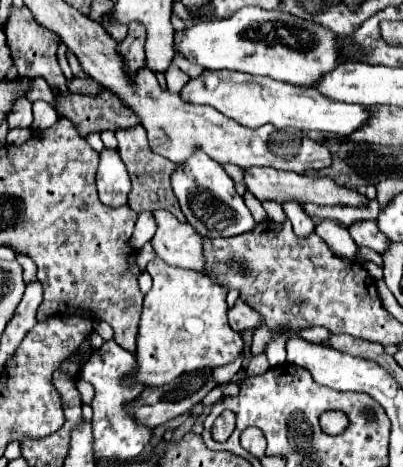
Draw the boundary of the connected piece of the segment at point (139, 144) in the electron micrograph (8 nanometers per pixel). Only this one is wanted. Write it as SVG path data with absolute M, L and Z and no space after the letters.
M136 126L136 128L128 128L128 130L120 130L116 132L116 138L118 138L118 152L120 152L120 158L122 162L126 164L128 168L128 174L130 174L130 180L132 180L132 190L128 194L128 206L132 210L136 210L138 214L144 212L144 210L168 210L172 212L180 222L186 220L180 206L178 206L178 200L170 188L170 174L174 172L176 164L170 162L170 160L164 160L162 156L154 154L148 146L148 140L146 140L146 132L142 126Z

